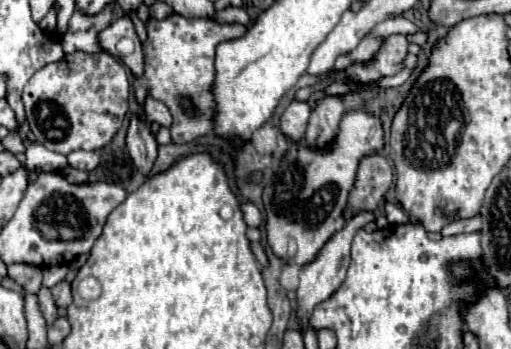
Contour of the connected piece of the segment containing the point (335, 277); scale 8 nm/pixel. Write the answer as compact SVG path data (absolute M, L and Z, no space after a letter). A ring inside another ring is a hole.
M368 210L356 212L356 214L346 222L346 226L344 226L342 230L338 230L338 232L322 246L322 250L318 252L318 256L302 268L302 272L300 272L300 286L298 286L298 318L300 318L300 322L302 322L302 332L308 328L308 318L310 318L310 314L312 314L312 310L316 308L316 304L320 304L320 302L324 302L326 298L330 298L330 296L338 290L338 286L344 282L346 270L348 270L348 266L350 266L350 242L352 242L352 238L354 238L354 234L356 234L358 230L362 230L362 228L364 228L368 222L372 222L372 220L374 220L374 212L368 212Z

